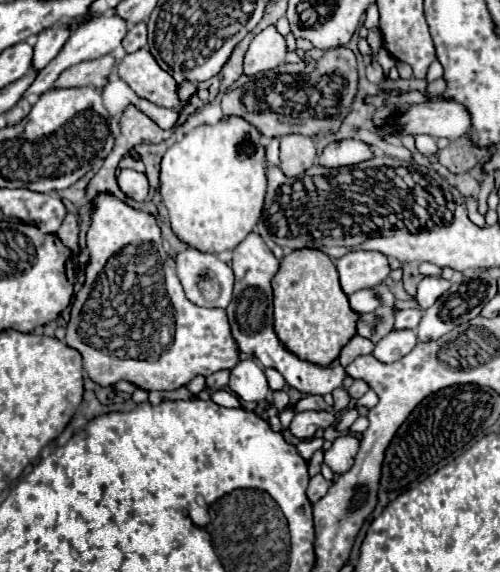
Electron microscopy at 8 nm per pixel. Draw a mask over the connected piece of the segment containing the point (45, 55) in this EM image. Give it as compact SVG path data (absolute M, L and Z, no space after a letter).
M56 25L38 35L38 43L34 45L34 57L32 57L32 69L44 69L64 47L66 39L70 37L68 25Z

